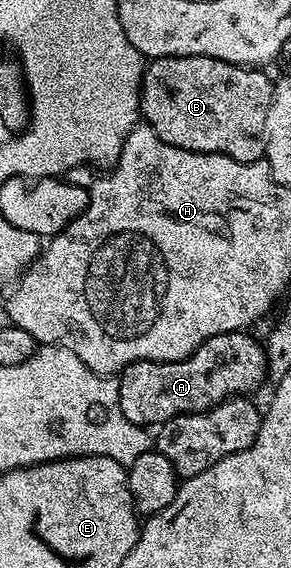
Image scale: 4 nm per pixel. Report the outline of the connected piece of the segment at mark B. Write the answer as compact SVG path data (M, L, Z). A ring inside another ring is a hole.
M155 57L141 76L140 116L171 147L259 161L265 156L265 124L273 87L274 82L257 67L232 65L214 57Z

